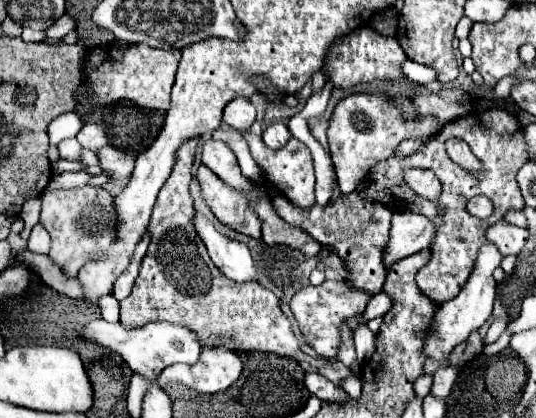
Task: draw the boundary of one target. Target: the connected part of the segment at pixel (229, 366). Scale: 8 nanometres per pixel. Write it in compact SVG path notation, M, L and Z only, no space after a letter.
M202 350L198 364L172 364L168 366L158 384L166 390L172 384L182 384L198 394L216 394L226 390L242 374L242 360L236 352Z

